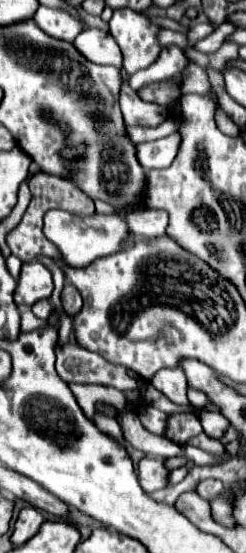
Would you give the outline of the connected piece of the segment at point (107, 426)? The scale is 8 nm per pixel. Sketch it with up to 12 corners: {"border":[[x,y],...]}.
{"border":[[95,412],[95,426],[125,446],[115,418]]}

